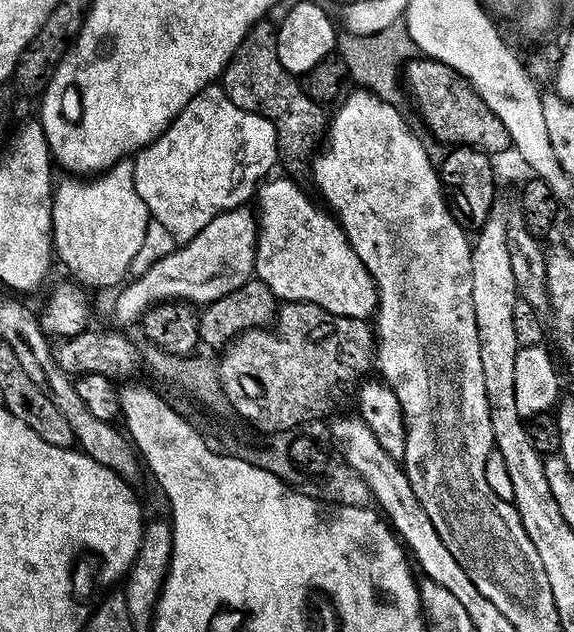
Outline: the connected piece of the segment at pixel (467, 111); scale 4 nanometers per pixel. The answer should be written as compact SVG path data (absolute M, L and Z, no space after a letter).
M417 58L403 65L403 74L407 99L410 104L412 100L417 114L424 119L424 124L432 131L434 139L441 140L447 146L477 148L479 152L489 154L509 151L510 141L506 126L502 126L494 110L490 110L490 106L482 102L470 82L463 80L450 66L437 60Z

